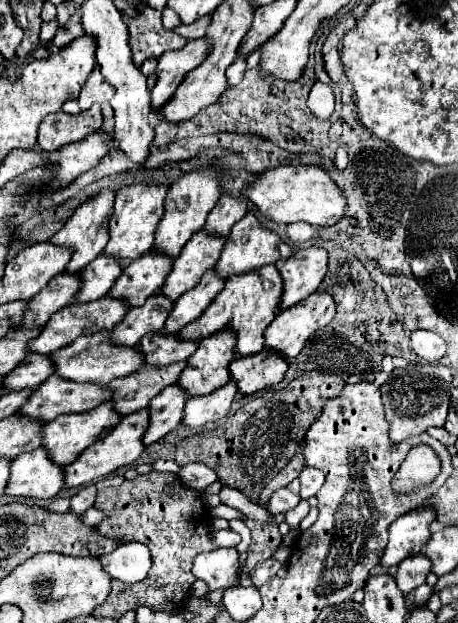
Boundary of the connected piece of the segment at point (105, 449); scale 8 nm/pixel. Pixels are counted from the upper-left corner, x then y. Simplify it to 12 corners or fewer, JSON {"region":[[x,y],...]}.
{"region":[[147,409],[131,413],[63,467],[65,487],[131,465]]}

